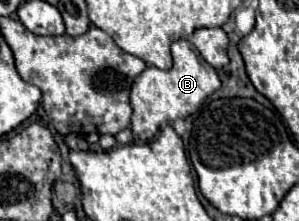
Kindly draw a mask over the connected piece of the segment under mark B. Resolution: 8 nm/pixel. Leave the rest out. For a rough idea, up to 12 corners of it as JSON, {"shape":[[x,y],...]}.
{"shape":[[186,39],[172,69],[146,67],[130,89],[130,129],[142,141],[197,112],[220,87]]}

